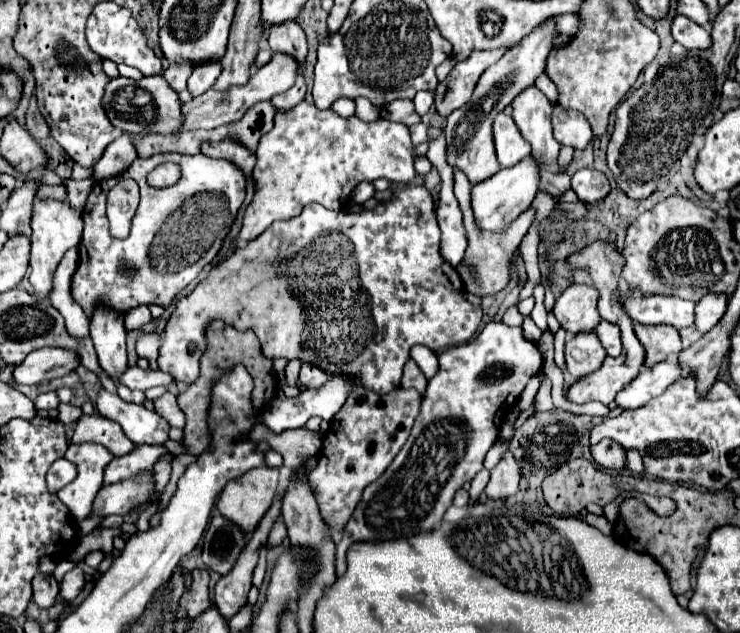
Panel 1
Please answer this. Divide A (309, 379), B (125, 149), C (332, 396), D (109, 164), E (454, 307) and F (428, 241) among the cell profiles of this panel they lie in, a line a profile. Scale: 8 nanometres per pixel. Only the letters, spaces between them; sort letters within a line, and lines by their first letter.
A
B D
C
E F

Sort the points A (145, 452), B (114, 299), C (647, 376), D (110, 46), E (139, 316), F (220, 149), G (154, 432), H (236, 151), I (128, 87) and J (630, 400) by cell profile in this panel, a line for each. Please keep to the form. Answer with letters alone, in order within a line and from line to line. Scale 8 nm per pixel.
A
B
C J
D
E
F H
G
I

